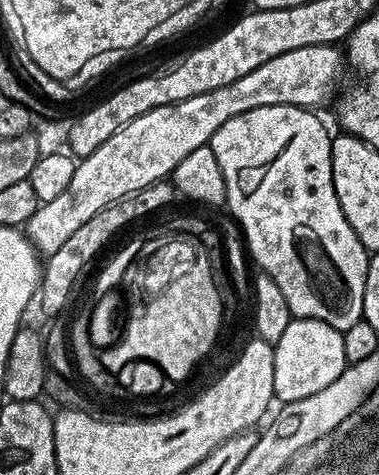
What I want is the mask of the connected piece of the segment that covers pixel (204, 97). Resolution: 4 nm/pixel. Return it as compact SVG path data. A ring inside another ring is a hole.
M336 45L301 46L297 50L285 50L285 54L277 54L277 58L269 58L269 62L257 66L257 70L249 70L245 78L237 78L237 82L229 82L229 86L217 86L217 90L209 90L209 94L197 94L197 98L185 98L185 102L157 106L157 110L149 110L149 114L133 118L129 126L121 126L121 130L117 130L113 138L101 142L101 146L97 146L93 154L82 157L76 163L68 188L58 198L53 198L53 202L40 204L37 214L33 214L33 218L29 218L25 225L27 239L40 257L51 256L80 226L85 226L85 222L89 222L93 214L105 210L119 200L126 200L128 196L142 192L151 184L166 181L174 173L178 163L187 155L193 154L193 150L208 147L213 134L217 134L217 130L221 130L221 126L225 126L229 118L237 118L237 114L245 114L245 110L257 110L257 106L292 104L298 108L318 109L318 104L325 103L327 99L330 101L336 95L343 68L345 69L345 56Z

